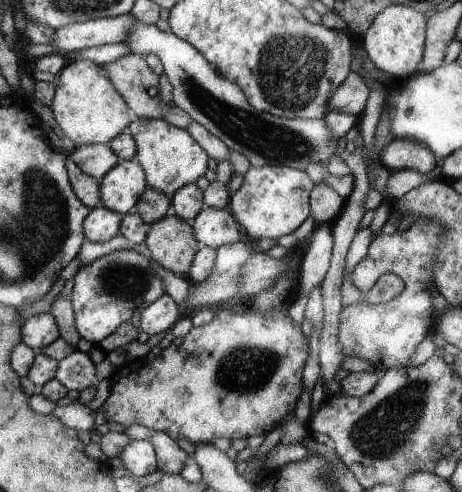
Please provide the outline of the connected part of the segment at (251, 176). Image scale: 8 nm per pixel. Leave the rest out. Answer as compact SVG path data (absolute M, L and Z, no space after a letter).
M251 166L243 175L243 183L230 195L228 207L237 216L253 244L261 238L278 240L292 234L310 215L310 193L315 183L306 172L287 166Z

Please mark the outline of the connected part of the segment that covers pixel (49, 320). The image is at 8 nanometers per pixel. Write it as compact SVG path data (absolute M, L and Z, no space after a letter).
M50 313L29 317L21 326L21 342L36 352L44 350L58 337L60 337L58 324Z

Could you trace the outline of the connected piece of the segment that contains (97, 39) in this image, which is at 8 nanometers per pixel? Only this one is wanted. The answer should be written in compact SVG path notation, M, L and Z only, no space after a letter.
M127 13L114 18L66 24L54 32L52 46L56 46L61 55L68 56L85 48L125 43L134 20L136 18Z

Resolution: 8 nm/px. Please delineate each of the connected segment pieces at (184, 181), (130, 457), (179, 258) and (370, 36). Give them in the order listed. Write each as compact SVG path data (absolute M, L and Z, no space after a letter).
M135 119L126 132L132 135L136 143L135 161L145 169L148 187L165 195L173 195L183 186L196 183L208 170L207 151L187 130L162 120Z
M130 440L130 444L126 448L122 448L119 457L128 472L134 476L144 476L159 470L154 446L148 441Z
M172 213L153 222L145 238L145 247L150 251L152 262L157 262L176 276L185 277L196 252L200 250L192 227Z
M390 5L374 18L373 25L363 34L363 47L366 56L380 72L399 81L412 76L422 62L424 32L426 18L421 11L404 5Z

